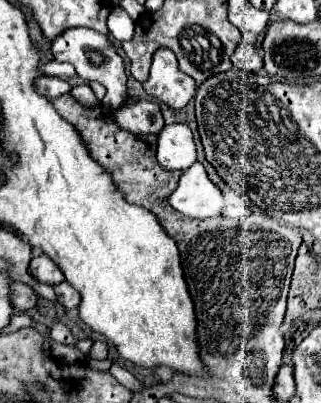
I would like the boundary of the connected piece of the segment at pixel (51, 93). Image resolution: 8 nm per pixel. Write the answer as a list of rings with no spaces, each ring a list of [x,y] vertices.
[[[46,76],[46,78],[40,78],[38,80],[38,90],[48,96],[48,98],[56,98],[56,96],[62,96],[62,94],[68,94],[72,90],[72,86],[62,80],[62,78],[54,78],[54,76]]]

